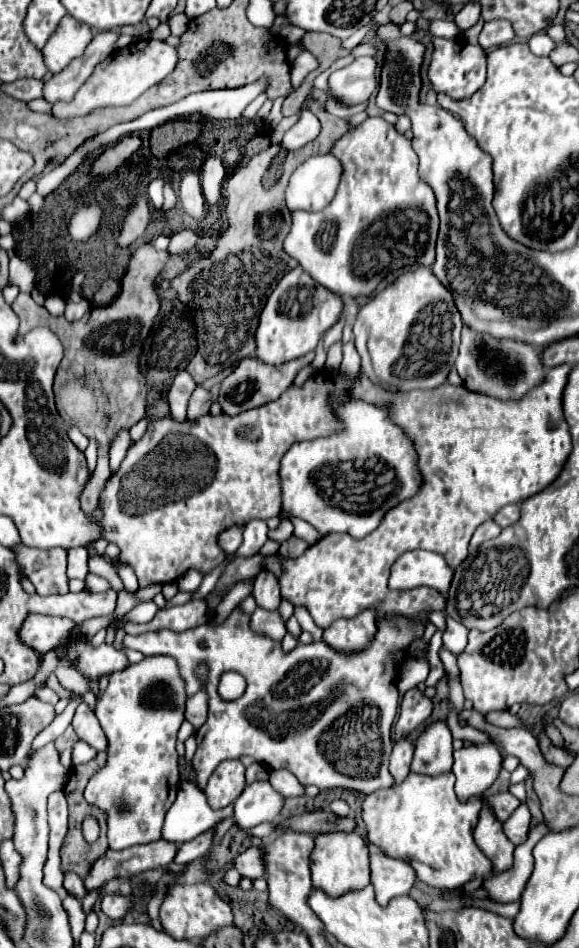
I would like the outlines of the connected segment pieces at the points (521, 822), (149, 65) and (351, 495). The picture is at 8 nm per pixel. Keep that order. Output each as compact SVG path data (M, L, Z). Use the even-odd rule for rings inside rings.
M521 803L513 815L503 823L503 833L509 837L509 841L513 845L519 845L525 841L525 835L529 831L529 825L531 825L531 815L529 815L529 809L525 803Z
M139 39L131 43L125 49L113 51L105 61L101 61L93 75L85 81L81 91L75 93L71 101L57 101L53 107L53 115L59 119L71 119L79 115L87 115L89 111L97 107L107 107L107 105L129 105L133 99L137 99L143 91L149 87L161 83L165 77L169 77L179 61L177 47L157 41L157 39Z
M351 401L347 405L335 407L337 415L347 423L347 431L315 439L315 441L301 441L293 443L291 449L283 455L279 467L281 479L281 513L279 519L299 517L311 523L321 535L327 533L349 533L353 539L363 539L371 533L379 521L383 519L389 507L411 499L415 491L421 487L421 475L417 469L417 453L413 451L413 443L409 443L407 435L397 427L385 409L373 407L371 403Z

